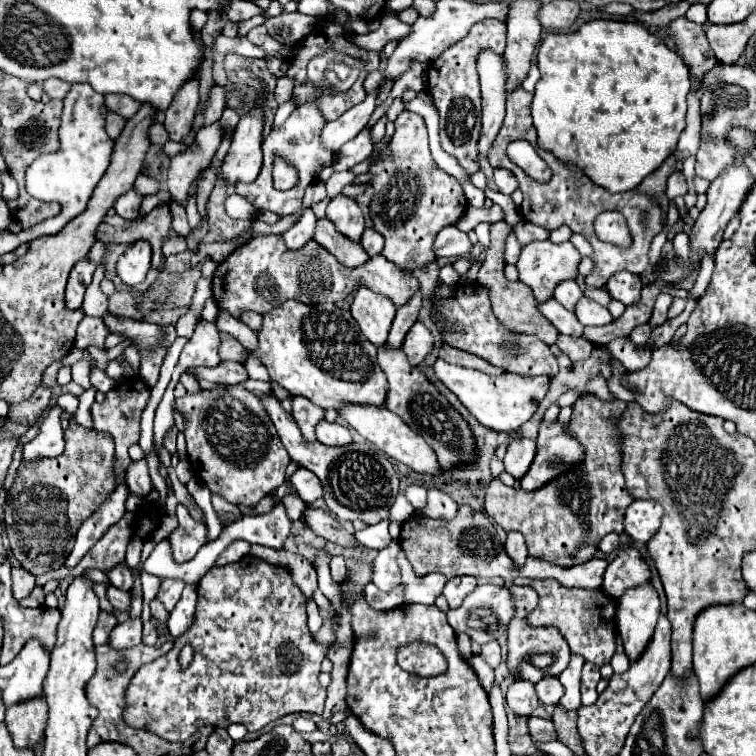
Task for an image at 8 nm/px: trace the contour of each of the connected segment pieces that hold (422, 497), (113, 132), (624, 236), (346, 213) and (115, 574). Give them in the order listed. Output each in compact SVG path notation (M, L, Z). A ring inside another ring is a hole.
M410 486L404 496L408 498L408 502L416 508L416 510L422 510L426 506L426 488L424 486Z
M108 112L108 116L106 116L106 134L112 140L118 140L118 136L124 130L124 124L126 124L126 120L122 120L122 116L116 116L116 114Z
M602 212L596 218L594 228L596 228L596 236L600 240L622 246L622 248L630 246L630 232L628 232L626 220L622 218L620 212Z
M336 196L328 204L326 218L330 218L330 222L336 226L340 234L350 238L352 242L360 242L362 232L364 232L364 216L354 200Z
M126 564L114 566L106 576L108 576L110 584L116 586L116 588L122 588L122 590L128 590L128 592L134 588L134 574Z

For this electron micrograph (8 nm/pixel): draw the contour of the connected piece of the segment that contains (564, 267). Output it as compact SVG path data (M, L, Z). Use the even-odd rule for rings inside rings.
M544 240L544 242L534 242L534 244L528 244L522 248L522 254L518 258L518 274L520 274L520 280L532 288L534 296L540 300L540 302L546 302L554 296L554 288L558 286L558 282L564 282L564 280L576 280L578 276L578 264L580 264L582 256L580 252L572 246L572 242L564 242L564 244L554 244L550 240Z

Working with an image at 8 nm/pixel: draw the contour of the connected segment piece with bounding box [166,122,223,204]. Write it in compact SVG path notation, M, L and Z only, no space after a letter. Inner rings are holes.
M218 122L200 128L190 148L176 154L168 168L168 192L174 200L184 204L188 200L188 188L196 180L198 172L206 170L222 141L223 130Z

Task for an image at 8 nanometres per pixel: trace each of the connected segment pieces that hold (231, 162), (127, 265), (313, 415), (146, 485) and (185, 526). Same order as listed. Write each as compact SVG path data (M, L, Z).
M260 108L250 110L240 118L232 136L232 146L220 168L220 178L234 186L236 182L254 182L262 168L262 128L264 116Z
M138 240L118 260L118 276L122 278L124 284L128 286L138 286L144 278L146 272L150 270L150 260L152 260L152 246L146 240Z
M294 396L292 398L292 416L298 422L302 434L308 440L316 440L314 428L324 418L324 410L318 408L318 406L314 406L310 400L306 400L302 396Z
M140 460L140 462L132 462L128 466L128 472L126 472L126 486L132 494L140 496L140 498L146 498L150 492L152 492L152 480L150 480L150 474L148 474L148 466L146 466L146 460Z
M178 506L178 520L180 520L180 526L168 536L168 540L172 546L174 560L182 564L192 560L196 552L202 548L202 544L206 542L206 526L196 522L188 514L186 506Z

